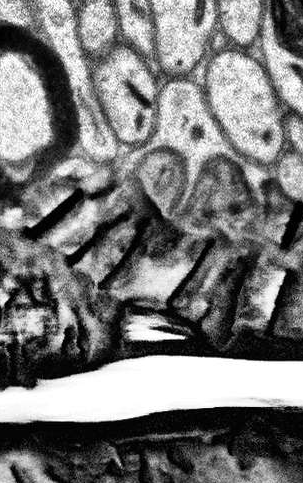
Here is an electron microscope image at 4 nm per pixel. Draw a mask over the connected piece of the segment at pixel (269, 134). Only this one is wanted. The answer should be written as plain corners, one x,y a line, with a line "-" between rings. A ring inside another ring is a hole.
241,48
224,49
217,55
214,53
204,67
203,85
211,104
211,112
215,112
219,128
223,128
227,140
231,140
239,153
253,162
272,164
287,149
286,115
283,113
281,99
277,97
277,90
271,84
269,73
265,71
260,57
253,55
252,58
249,52

